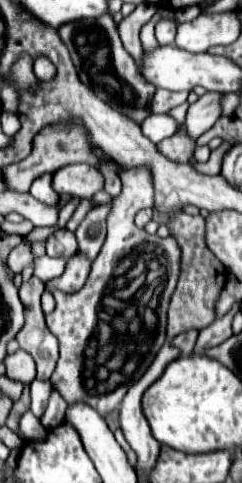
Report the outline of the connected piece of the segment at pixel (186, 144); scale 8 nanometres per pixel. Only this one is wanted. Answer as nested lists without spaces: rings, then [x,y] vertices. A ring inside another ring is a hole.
[[[188,103],[172,109],[168,115],[172,115],[178,121],[178,131],[176,135],[162,139],[160,143],[156,143],[156,149],[166,157],[172,159],[176,163],[190,163],[194,149],[196,149],[196,139],[188,139],[188,135],[184,135],[184,115],[186,115]]]

